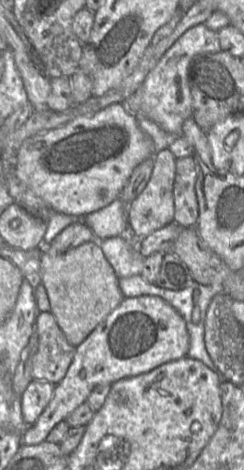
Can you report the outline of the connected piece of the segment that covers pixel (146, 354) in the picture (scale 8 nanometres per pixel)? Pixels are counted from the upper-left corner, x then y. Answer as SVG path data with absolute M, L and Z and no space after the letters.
M144 295L125 298L90 335L76 347L73 360L64 378L55 386L53 396L33 425L22 436L22 444L35 445L46 440L49 432L81 404L99 384L112 384L118 380L147 373L162 364L186 357L190 340L183 317L166 301L157 296Z

